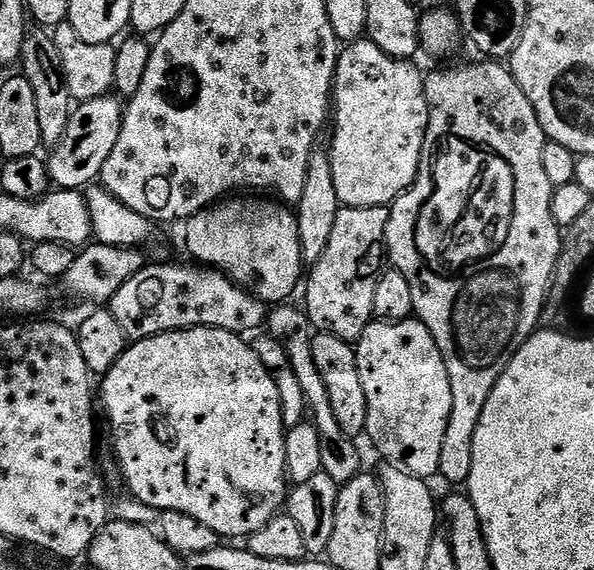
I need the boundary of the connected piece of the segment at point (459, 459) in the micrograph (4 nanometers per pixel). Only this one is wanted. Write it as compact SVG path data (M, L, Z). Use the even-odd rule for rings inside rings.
M478 59L475 65L458 65L455 69L438 69L431 77L429 74L425 78L425 83L430 122L422 148L423 156L420 159L420 167L414 184L389 206L390 222L386 228L386 252L389 264L398 269L400 275L404 275L404 279L408 279L408 287L412 287L414 317L422 321L424 327L428 327L448 367L448 383L452 383L452 415L448 415L448 431L444 431L444 443L440 447L438 477L441 480L451 481L454 487L462 487L465 486L472 471L472 439L476 435L476 426L480 424L480 415L484 415L484 403L488 403L488 395L492 395L492 387L496 387L500 375L506 370L508 363L516 355L516 351L520 351L523 343L539 328L542 309L546 306L546 295L550 292L550 282L554 279L554 269L558 265L558 256L562 250L564 233L552 219L552 195L556 186L548 183L548 174L544 172L544 147L548 143L548 138L546 132L540 127L540 119L536 119L536 111L532 103L528 103L528 95L520 91L520 83L516 83L509 68L494 59ZM465 139L475 141L478 145L487 145L491 150L476 149ZM485 257L490 258L475 273L470 273L467 277L446 277L449 273L460 272L465 265L470 265L473 261L484 260Z

